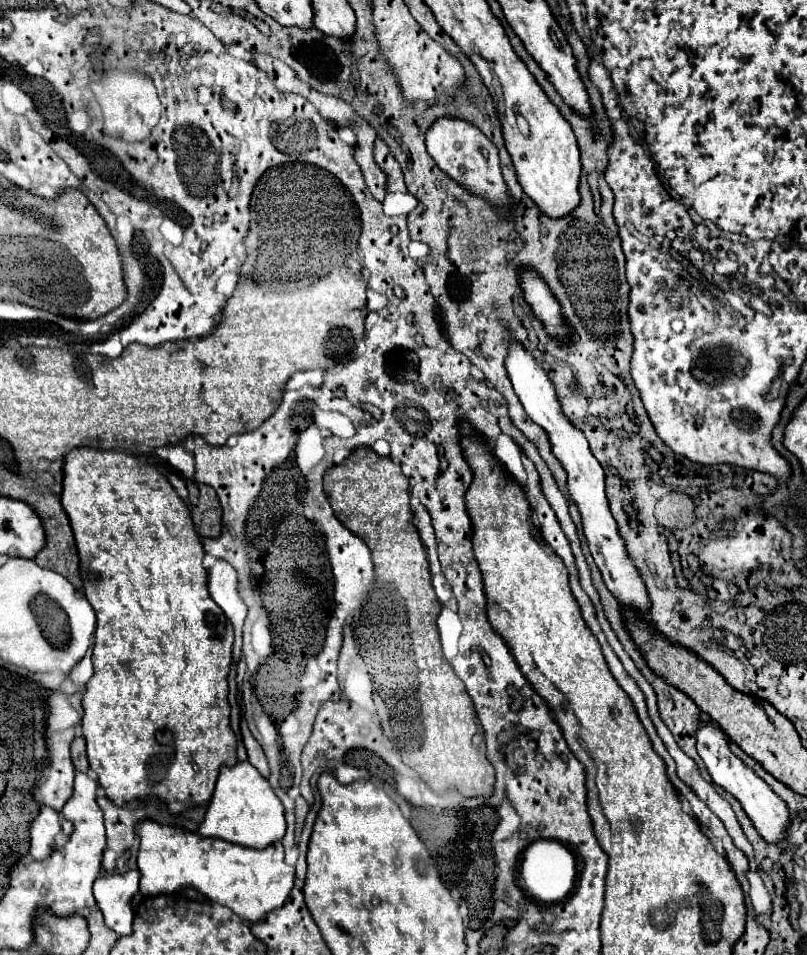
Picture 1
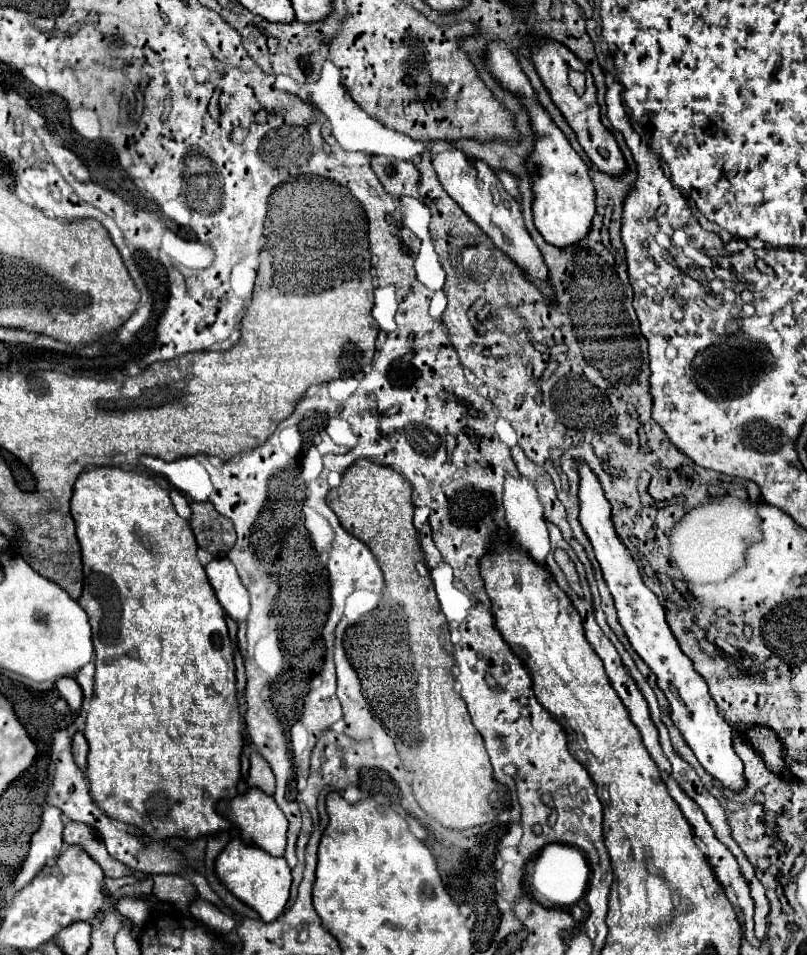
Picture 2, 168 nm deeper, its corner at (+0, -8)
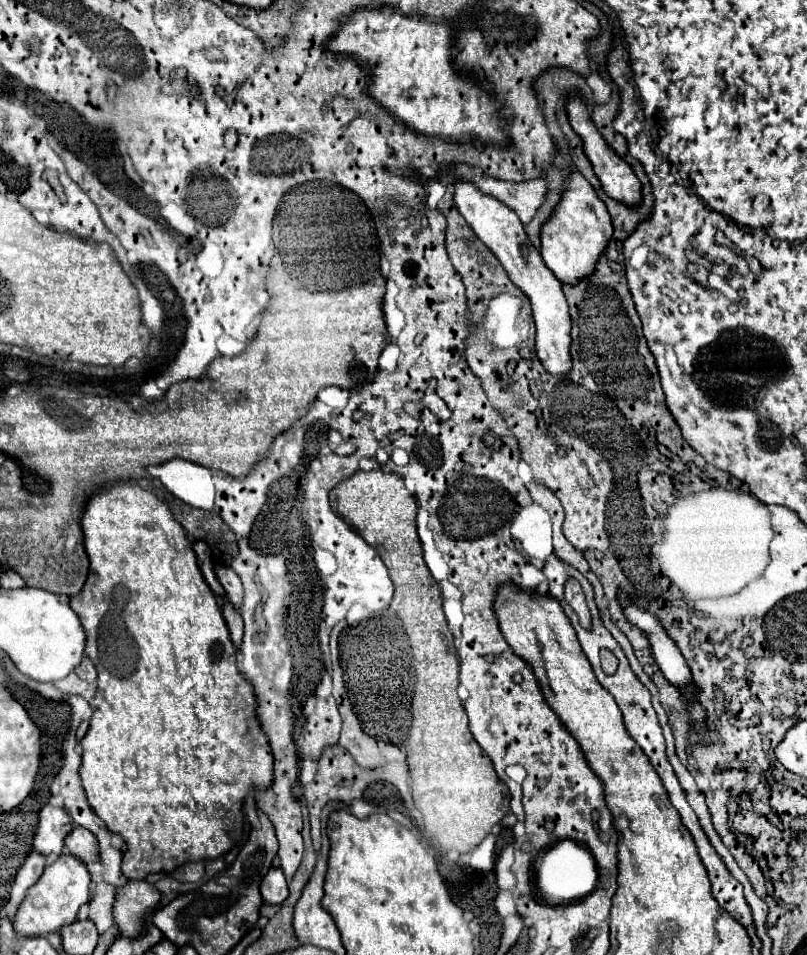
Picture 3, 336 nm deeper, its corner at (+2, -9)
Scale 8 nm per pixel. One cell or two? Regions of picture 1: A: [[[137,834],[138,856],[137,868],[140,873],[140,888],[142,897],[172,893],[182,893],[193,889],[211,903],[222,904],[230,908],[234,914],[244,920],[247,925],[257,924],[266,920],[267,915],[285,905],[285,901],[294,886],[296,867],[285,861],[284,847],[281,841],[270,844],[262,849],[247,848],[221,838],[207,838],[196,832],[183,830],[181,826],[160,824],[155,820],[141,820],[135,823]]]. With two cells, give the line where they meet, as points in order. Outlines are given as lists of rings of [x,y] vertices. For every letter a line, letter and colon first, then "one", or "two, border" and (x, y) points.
A: one

